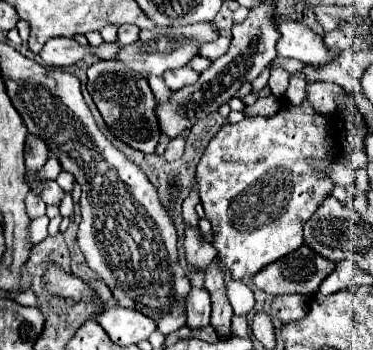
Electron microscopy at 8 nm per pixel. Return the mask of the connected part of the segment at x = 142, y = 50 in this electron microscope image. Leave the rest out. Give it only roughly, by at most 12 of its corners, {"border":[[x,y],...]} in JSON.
{"border":[[213,21],[141,31],[121,57],[133,71],[163,75],[185,67]]}

